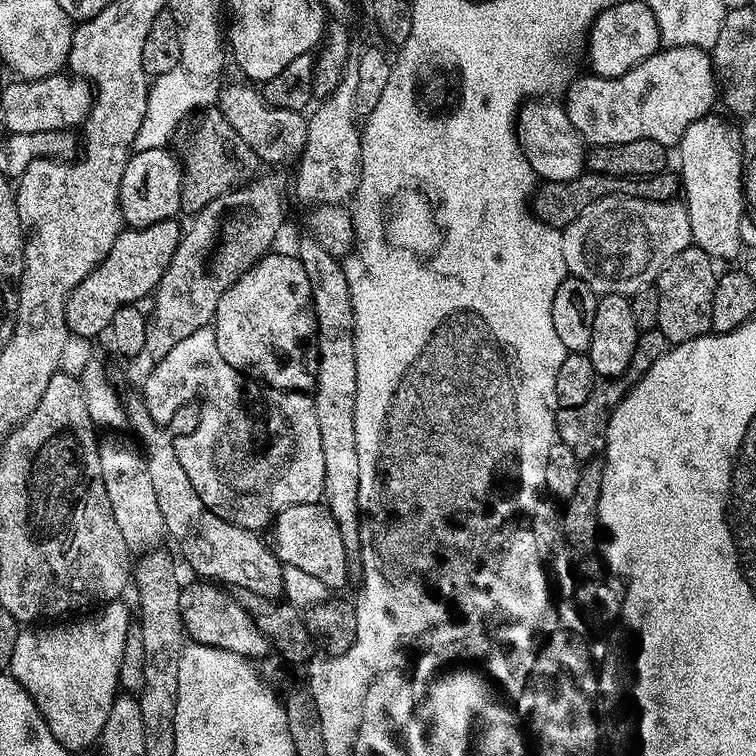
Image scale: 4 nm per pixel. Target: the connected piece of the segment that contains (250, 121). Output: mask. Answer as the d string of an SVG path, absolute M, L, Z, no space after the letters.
M248 87L252 88L224 88L220 92L218 107L230 122L230 126L234 126L238 134L242 134L246 146L254 150L257 161L264 163L265 160L268 166L291 165L299 161L306 146L308 122L305 113L270 106L270 102L264 100L264 93L259 87Z

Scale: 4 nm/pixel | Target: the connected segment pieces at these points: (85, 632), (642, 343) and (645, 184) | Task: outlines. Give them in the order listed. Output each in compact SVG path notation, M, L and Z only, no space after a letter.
M123 599L112 600L79 618L48 622L43 626L21 627L18 642L14 642L10 674L26 690L26 694L34 698L34 706L38 706L42 718L46 718L46 726L50 726L50 734L54 734L54 738L58 738L58 742L62 742L69 753L76 754L91 744L93 747L106 726L106 718L110 718L110 706L114 706L120 688L118 670L122 666L122 650L126 650L126 634L134 624L133 613L132 616L128 613L124 603Z
M658 327L643 329L634 346L634 358L630 358L630 366L624 372L622 378L600 378L597 379L594 390L590 390L590 398L582 402L582 406L570 406L569 408L560 408L556 414L556 434L559 443L570 446L574 454L580 461L597 459L603 453L606 442L608 441L608 427L610 418L622 402L622 398L627 394L629 387L640 380L662 354L668 352L670 345L666 334Z
M588 170L583 176L570 178L570 182L550 180L541 183L530 201L530 208L538 219L546 222L550 227L563 230L570 222L574 222L574 218L578 218L578 214L582 214L582 210L586 210L594 202L607 196L629 196L639 200L670 200L680 191L681 177L672 170L659 172L657 176L630 176L627 178L604 176L601 172Z

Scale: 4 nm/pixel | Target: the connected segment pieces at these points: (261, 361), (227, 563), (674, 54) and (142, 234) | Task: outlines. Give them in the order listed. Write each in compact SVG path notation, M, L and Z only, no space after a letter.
M273 250L250 270L237 276L236 281L218 298L218 310L214 321L218 350L230 366L234 366L249 378L255 378L269 388L283 388L285 392L311 393L318 378L318 342L316 341L316 319L312 309L310 278L302 266L299 255L287 256Z
M143 395L127 397L124 409L128 415L128 428L133 437L137 436L135 439L142 449L146 470L150 470L150 482L154 486L154 495L158 497L158 510L162 510L167 539L176 543L181 558L200 575L197 577L232 588L254 590L254 594L262 594L266 598L283 597L283 565L272 553L265 537L263 540L259 531L226 522L226 518L218 518L218 514L214 514L214 510L210 510L210 506L198 498L198 490L194 490L178 458L173 433L168 433L165 425L150 418Z
M671 46L661 47L659 52L655 52L650 58L646 58L638 66L634 66L630 70L626 70L626 74L615 76L614 78L606 78L605 76L597 76L595 74L587 74L581 78L573 79L572 83L566 89L566 97L563 101L564 109L568 112L570 122L574 122L574 128L578 130L578 134L589 145L599 146L601 144L621 144L622 142L634 142L635 140L653 140L665 146L679 145L680 136L688 126L696 119L709 115L713 111L712 108L718 104L718 77L716 69L712 66L712 57L703 48L695 48L694 46L680 46L673 48Z
M173 218L156 222L153 226L121 229L110 248L110 253L102 263L67 296L66 322L69 333L80 338L92 338L103 331L105 333L111 327L115 311L120 310L122 306L139 303L140 299L147 299L155 291L165 270L169 268L170 259L173 258L182 235L182 226L177 222L178 220Z

